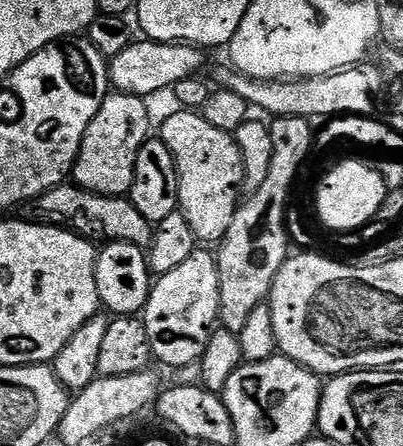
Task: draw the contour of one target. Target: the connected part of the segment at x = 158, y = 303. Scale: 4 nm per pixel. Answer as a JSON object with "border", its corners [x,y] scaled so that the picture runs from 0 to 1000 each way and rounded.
{"border":[[[486,561],[375,639],[375,657],[357,686],[350,715],[370,749],[375,796],[387,809],[424,825],[462,816],[491,818],[509,794],[509,776],[543,715],[543,608],[538,574],[524,561]]]}

